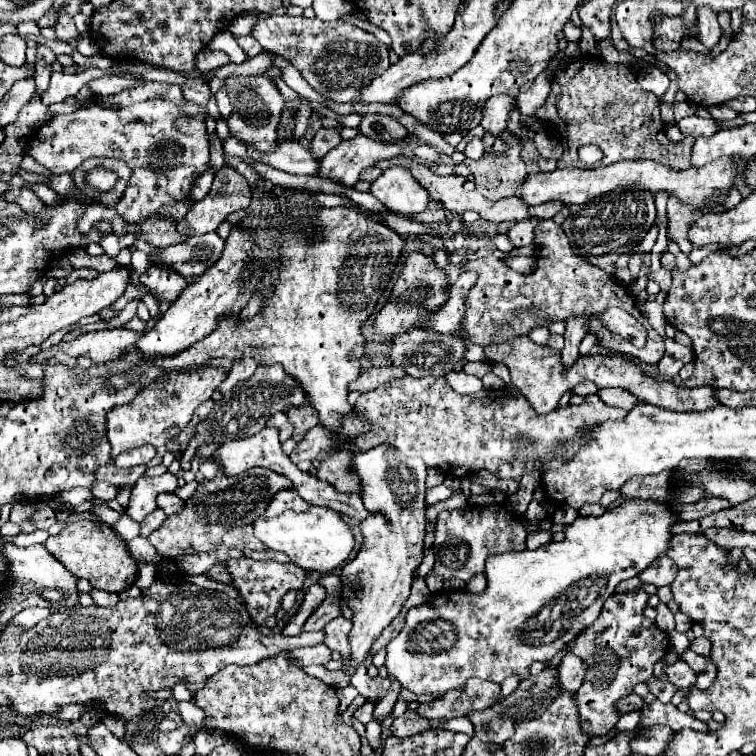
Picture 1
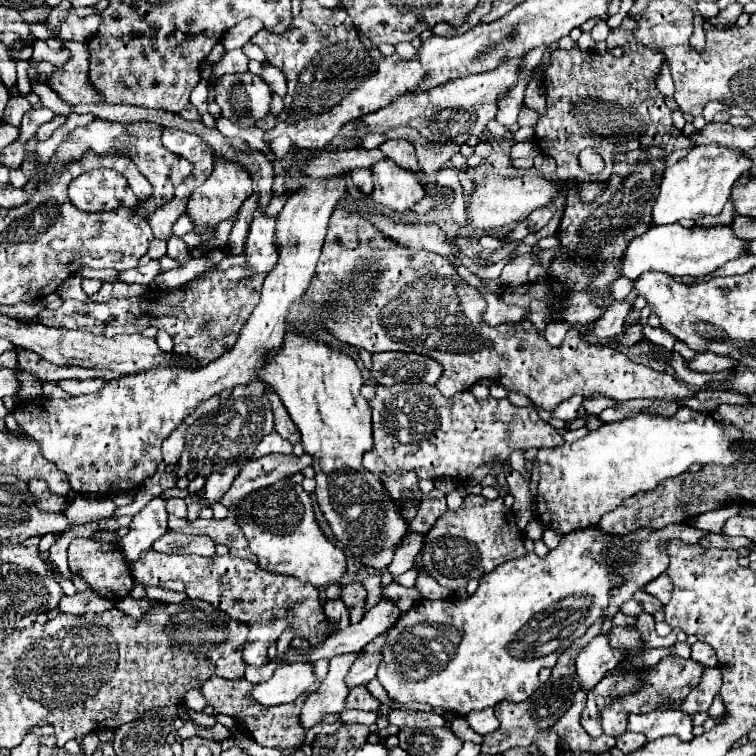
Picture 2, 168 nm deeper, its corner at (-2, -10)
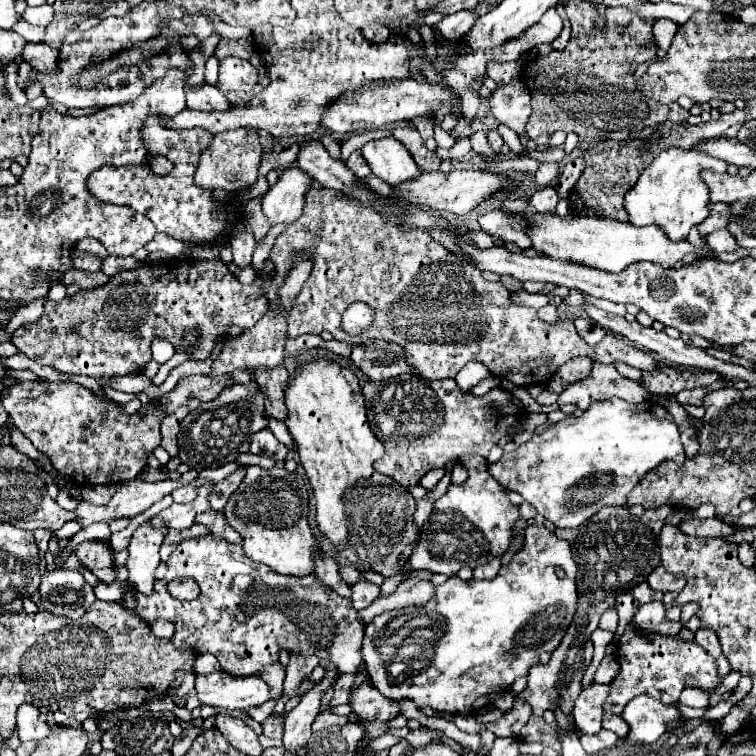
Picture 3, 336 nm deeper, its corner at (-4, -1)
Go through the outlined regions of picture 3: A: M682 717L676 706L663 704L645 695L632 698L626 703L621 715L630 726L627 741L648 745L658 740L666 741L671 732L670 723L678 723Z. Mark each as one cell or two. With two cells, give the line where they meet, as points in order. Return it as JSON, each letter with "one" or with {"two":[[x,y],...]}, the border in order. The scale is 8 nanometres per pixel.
{"A":"one"}

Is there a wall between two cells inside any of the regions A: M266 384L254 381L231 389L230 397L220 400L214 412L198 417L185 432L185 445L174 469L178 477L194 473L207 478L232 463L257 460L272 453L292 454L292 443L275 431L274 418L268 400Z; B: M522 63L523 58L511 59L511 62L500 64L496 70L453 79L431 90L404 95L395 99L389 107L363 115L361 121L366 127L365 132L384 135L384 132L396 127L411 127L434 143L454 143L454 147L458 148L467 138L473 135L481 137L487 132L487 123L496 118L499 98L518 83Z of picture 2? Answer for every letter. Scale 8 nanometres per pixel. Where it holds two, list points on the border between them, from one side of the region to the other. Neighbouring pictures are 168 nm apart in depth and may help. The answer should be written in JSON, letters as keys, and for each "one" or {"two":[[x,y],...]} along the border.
{"A":{"two":[[274,430],[269,432],[255,446],[249,459]]},"B":"one"}

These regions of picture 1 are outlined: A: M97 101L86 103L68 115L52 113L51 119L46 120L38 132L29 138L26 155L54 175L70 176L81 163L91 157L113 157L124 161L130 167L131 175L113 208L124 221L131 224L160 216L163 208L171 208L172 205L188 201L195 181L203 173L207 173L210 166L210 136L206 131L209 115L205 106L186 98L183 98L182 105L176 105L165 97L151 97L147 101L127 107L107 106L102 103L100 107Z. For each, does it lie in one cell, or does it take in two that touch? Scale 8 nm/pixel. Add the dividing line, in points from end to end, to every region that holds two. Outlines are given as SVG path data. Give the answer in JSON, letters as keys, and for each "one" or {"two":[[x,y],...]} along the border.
{"A":"one"}

